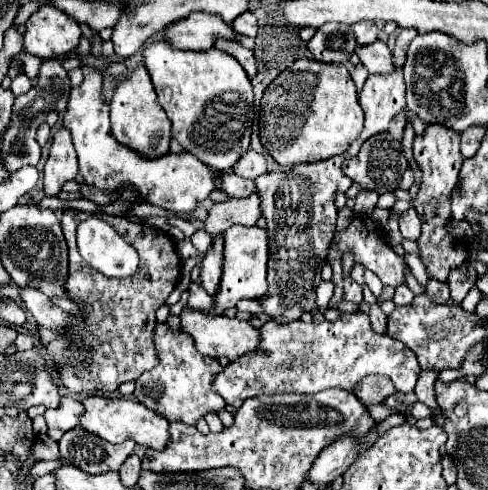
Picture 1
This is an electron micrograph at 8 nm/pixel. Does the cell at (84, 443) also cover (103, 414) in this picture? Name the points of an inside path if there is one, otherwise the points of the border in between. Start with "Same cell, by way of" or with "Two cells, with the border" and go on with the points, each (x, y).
Two cells, with the border (78, 425), (88, 433), (95, 434), (96, 437), (102, 438), (111, 444), (121, 444), (121, 442), (128, 439), (133, 439), (136, 443)

